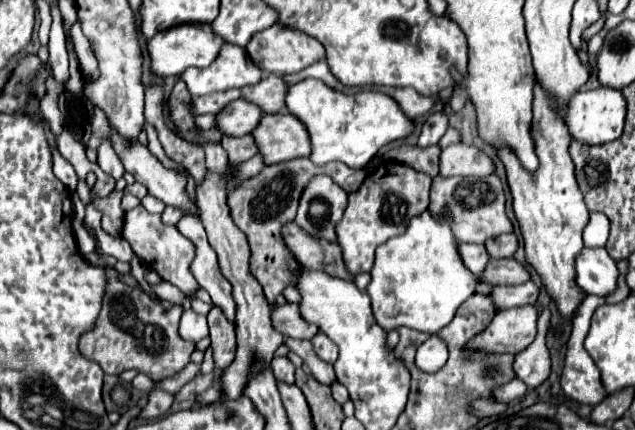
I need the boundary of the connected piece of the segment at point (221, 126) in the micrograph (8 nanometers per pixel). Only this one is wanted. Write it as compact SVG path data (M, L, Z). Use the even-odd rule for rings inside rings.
M233 100L225 110L217 112L215 128L225 136L245 136L251 134L253 128L261 120L261 108L249 100Z

